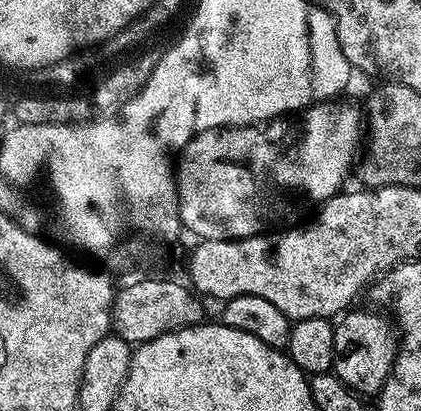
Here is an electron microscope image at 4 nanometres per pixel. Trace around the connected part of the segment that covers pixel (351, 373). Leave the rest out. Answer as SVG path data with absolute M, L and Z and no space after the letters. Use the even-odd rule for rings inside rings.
M345 312L335 322L334 363L331 372L335 373L337 379L347 385L353 393L376 395L392 374L392 363L396 358L398 343L396 339L392 339L392 331L382 318L374 313L352 312Z

